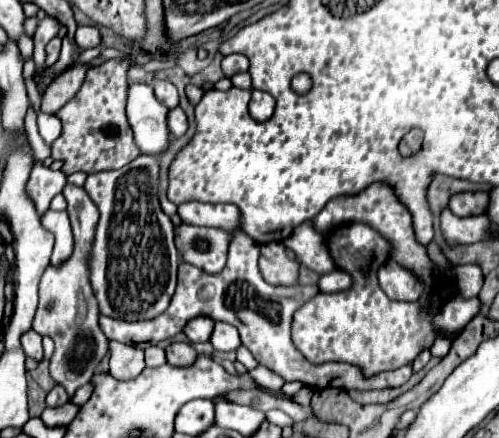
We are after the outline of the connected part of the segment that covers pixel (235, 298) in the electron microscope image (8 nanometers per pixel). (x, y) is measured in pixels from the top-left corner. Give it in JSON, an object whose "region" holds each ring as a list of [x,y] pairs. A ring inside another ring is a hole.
{"region":[[[187,202],[179,206],[179,216],[185,224],[195,224],[195,226],[211,226],[225,230],[231,234],[229,242],[229,258],[227,266],[219,274],[207,274],[195,266],[189,264],[179,264],[179,282],[177,290],[171,298],[169,308],[153,318],[153,320],[125,322],[125,320],[115,320],[109,316],[99,316],[99,326],[103,334],[109,340],[117,340],[129,344],[129,346],[139,346],[141,349],[155,346],[157,342],[165,338],[173,338],[175,334],[183,332],[185,324],[197,316],[209,316],[215,322],[227,322],[233,324],[239,334],[243,346],[253,354],[253,358],[261,364],[267,366],[269,370],[277,372],[283,376],[287,382],[299,380],[305,382],[311,388],[327,388],[327,386],[337,386],[345,390],[371,390],[371,388],[389,388],[389,386],[401,386],[411,378],[411,366],[401,366],[391,372],[379,372],[371,378],[363,376],[363,370],[355,364],[347,362],[325,362],[325,364],[313,364],[303,354],[297,350],[297,346],[291,340],[291,320],[293,314],[309,302],[315,294],[319,294],[319,286],[271,286],[263,280],[259,272],[258,261],[260,257],[260,245],[251,240],[243,230],[241,230],[241,212],[235,204],[203,204],[203,202]]]}

